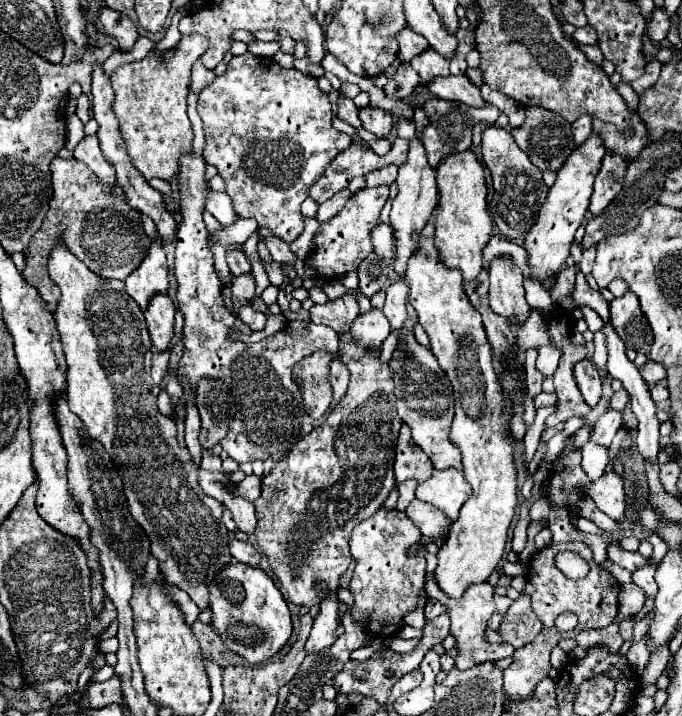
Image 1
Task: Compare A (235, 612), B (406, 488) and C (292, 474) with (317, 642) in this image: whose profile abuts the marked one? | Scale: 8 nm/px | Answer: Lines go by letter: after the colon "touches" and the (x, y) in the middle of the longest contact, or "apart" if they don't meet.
A: apart
B: apart
C: touches (327, 593)

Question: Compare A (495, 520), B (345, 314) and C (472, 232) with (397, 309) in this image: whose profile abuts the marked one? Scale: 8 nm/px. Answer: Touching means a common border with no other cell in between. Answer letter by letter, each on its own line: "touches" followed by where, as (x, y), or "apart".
A: touches (408, 289)
B: apart
C: apart

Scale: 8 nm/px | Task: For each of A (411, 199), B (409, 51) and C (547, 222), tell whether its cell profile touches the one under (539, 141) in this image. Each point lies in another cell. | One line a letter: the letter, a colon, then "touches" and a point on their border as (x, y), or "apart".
A: apart
B: apart
C: touches (566, 159)

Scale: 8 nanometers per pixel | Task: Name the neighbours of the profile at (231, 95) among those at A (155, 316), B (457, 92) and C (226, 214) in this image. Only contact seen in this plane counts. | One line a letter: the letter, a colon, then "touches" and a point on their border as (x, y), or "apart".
A: apart
B: apart
C: touches (232, 204)

